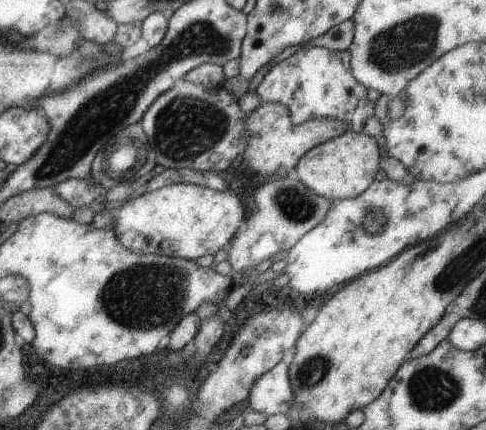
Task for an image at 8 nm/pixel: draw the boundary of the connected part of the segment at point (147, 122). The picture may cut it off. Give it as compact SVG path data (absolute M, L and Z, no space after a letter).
M185 81L183 85L171 87L159 95L144 113L140 122L150 140L151 150L156 154L157 163L165 169L192 169L217 174L230 169L232 161L246 149L250 139L246 131L249 115L240 109L238 99L230 95L224 84L216 89L216 93L210 93L206 87L208 85Z

